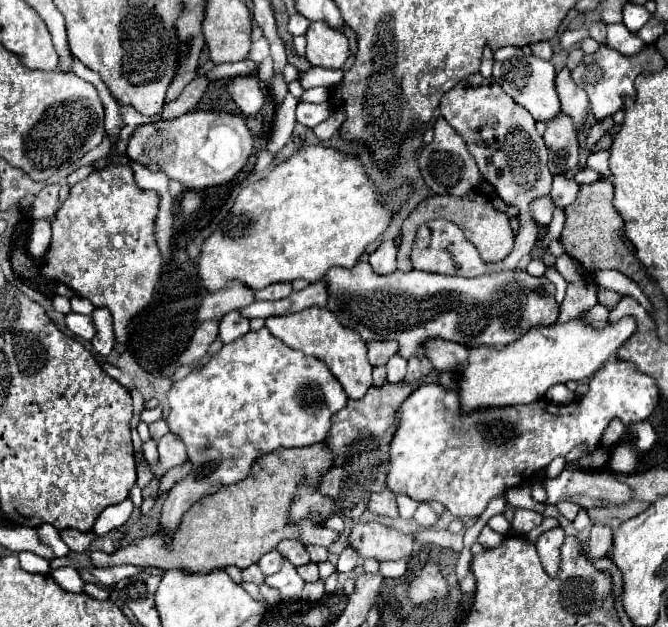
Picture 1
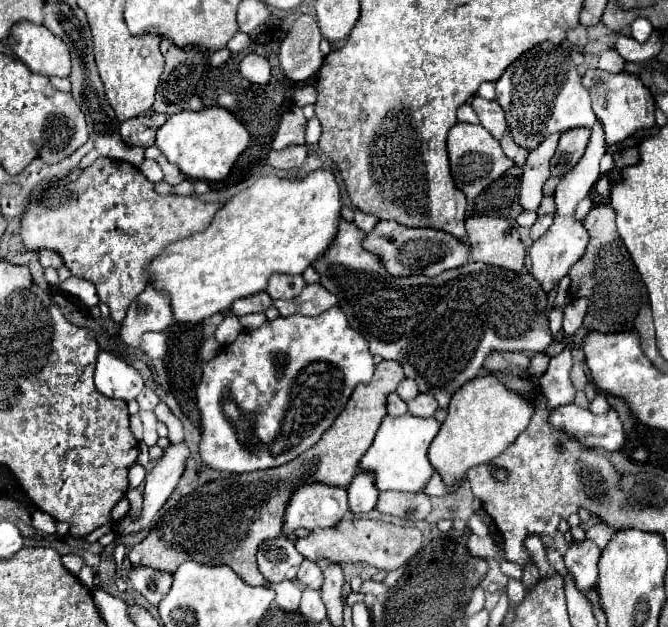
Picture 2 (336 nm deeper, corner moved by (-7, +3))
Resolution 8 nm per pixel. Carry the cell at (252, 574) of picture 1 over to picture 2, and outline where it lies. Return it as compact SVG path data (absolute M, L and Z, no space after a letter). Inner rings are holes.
M283 536L265 540L257 552L257 566L259 572L267 578L267 582L293 580L301 562L303 556L295 550L293 542L289 542Z

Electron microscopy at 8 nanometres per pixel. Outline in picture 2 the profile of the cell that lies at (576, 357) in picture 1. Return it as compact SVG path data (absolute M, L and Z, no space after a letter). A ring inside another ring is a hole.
M501 372L477 376L453 394L449 414L429 448L429 460L443 476L445 484L453 484L455 480L463 478L469 468L499 456L527 428L537 404L537 396L529 398L513 392L503 384L501 376Z

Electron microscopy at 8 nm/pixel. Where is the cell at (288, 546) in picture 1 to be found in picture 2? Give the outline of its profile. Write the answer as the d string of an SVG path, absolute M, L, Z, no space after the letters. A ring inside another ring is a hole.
M355 518L355 520L341 520L337 526L331 528L317 528L309 536L299 538L295 542L295 548L299 554L303 554L307 560L329 560L329 562L365 562L377 570L393 572L401 566L405 566L423 546L423 534L417 528L405 528L383 520L367 520L367 518Z

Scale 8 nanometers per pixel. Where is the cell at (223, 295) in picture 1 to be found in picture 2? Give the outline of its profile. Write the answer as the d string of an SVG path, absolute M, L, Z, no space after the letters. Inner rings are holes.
M229 314L229 316L225 316L225 320L217 326L217 330L215 330L215 340L217 340L221 346L225 346L225 344L233 342L233 340L239 336L241 330L243 330L243 326L241 326L239 318L233 316L233 314Z

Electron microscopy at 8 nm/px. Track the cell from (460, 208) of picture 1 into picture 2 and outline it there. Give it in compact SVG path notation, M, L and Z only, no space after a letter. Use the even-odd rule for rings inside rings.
M473 216L465 220L471 258L491 266L501 266L519 272L525 262L525 246L519 240L517 228L507 218Z

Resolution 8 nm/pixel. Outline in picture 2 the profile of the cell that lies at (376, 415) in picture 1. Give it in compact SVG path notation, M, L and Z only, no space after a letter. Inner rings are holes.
M357 472L353 482L347 486L347 494L349 494L349 508L353 514L373 510L379 496L373 472Z

